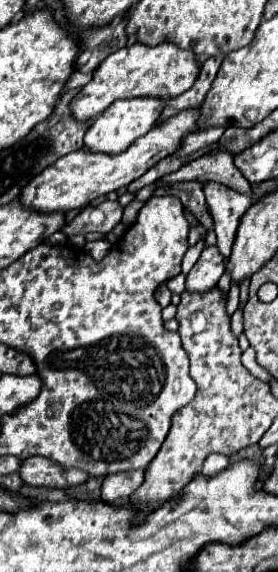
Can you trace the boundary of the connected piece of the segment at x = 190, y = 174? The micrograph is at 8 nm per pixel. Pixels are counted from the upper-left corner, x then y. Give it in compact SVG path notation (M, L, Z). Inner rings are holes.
M216 150L216 154L206 154L198 160L192 160L186 166L182 166L178 172L172 172L172 174L164 176L162 180L158 180L156 184L170 186L170 184L188 182L188 180L196 180L202 184L220 182L236 192L252 194L250 182L240 174L240 170L236 170L232 158L234 158L234 154L230 154L228 150Z

